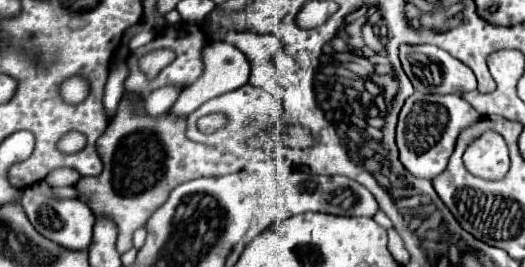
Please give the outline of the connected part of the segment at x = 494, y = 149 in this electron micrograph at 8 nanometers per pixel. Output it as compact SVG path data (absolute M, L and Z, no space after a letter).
M483 132L465 150L463 162L467 170L485 180L503 178L509 170L507 144L497 132Z

